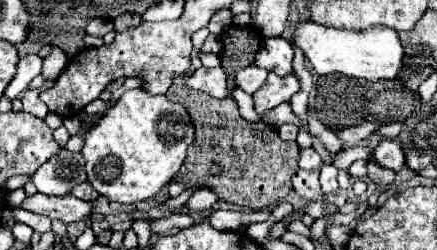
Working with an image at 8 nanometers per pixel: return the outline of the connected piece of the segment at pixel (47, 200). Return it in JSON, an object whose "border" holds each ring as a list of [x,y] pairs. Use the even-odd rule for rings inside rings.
{"border":[[[34,193],[34,195],[28,195],[20,207],[26,211],[32,211],[32,213],[44,213],[50,219],[62,219],[64,223],[78,221],[92,213],[90,203],[76,199],[74,195]]]}

